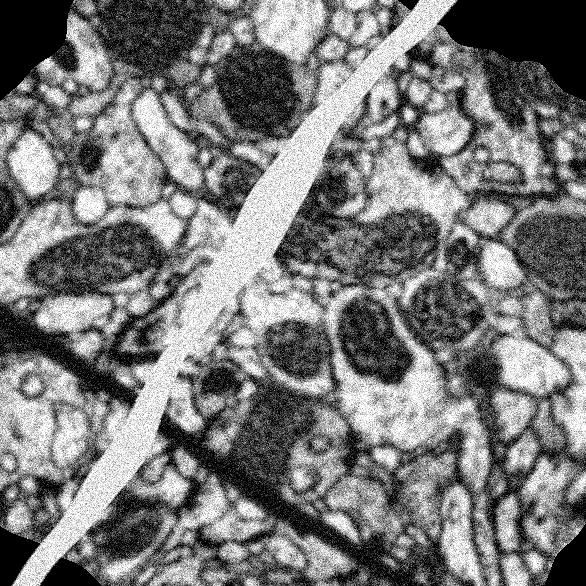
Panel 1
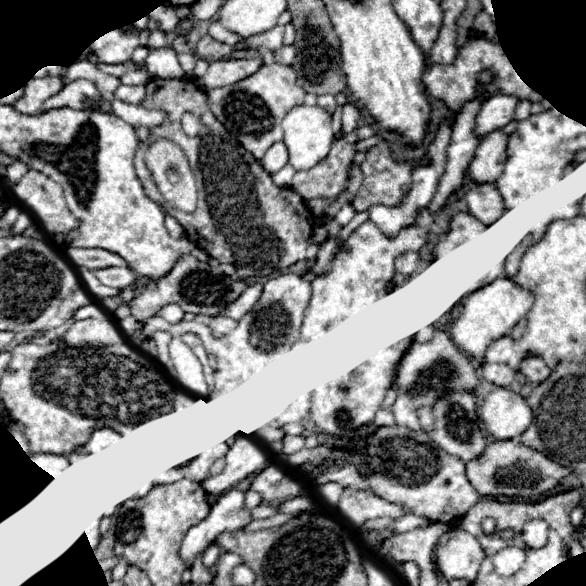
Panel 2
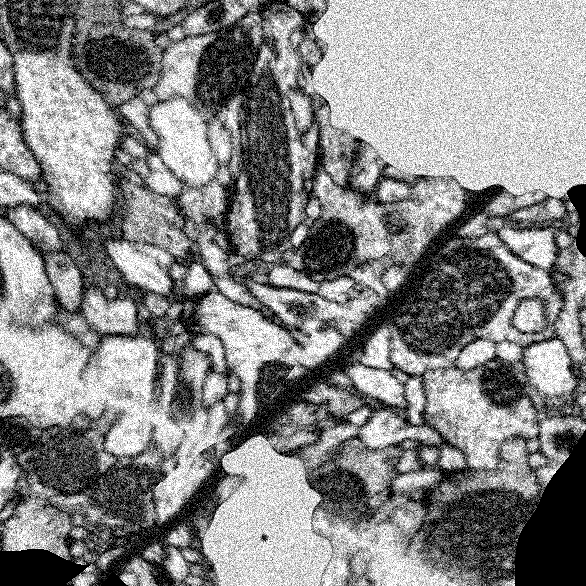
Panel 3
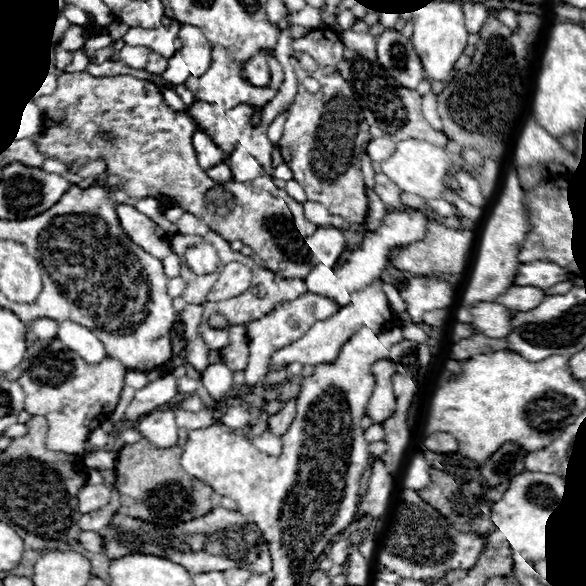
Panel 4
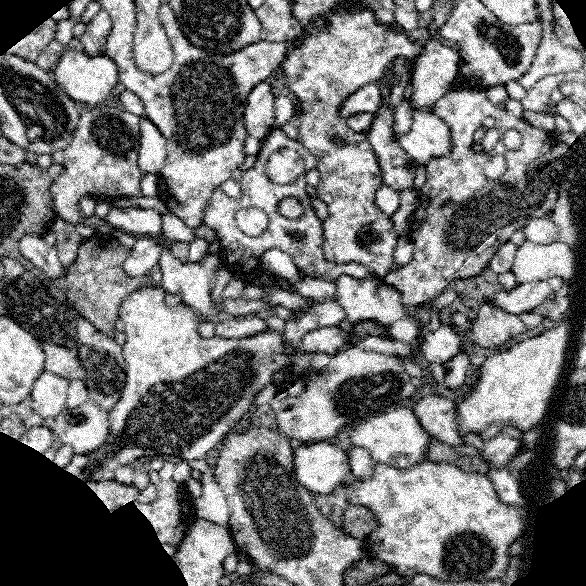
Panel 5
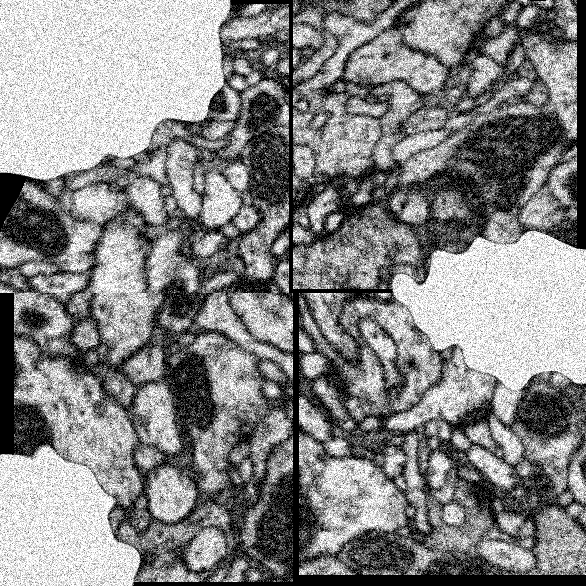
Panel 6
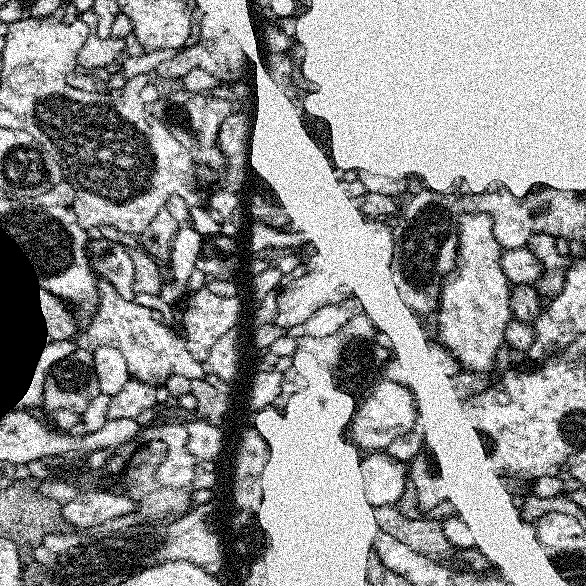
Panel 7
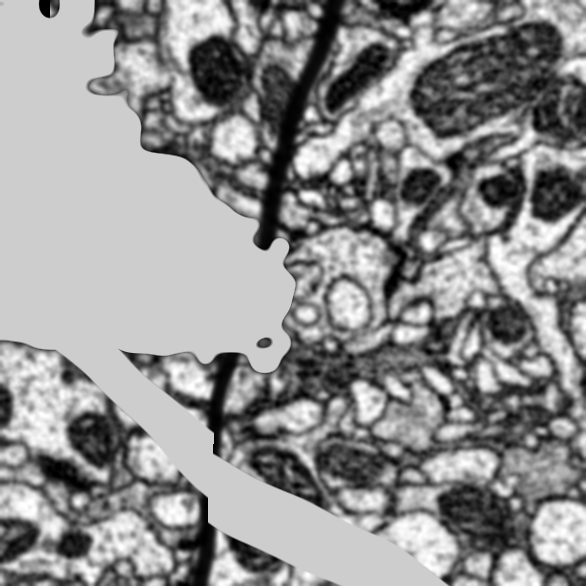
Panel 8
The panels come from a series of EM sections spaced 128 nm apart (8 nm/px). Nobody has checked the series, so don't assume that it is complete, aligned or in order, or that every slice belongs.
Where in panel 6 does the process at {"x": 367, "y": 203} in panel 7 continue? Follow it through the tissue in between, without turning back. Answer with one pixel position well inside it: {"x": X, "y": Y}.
{"x": 211, "y": 242}

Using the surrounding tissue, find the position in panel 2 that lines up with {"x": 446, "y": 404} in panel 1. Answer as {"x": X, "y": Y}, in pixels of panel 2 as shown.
{"x": 398, "y": 249}

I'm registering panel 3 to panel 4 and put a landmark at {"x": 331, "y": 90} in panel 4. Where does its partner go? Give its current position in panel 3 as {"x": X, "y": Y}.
{"x": 277, "y": 77}

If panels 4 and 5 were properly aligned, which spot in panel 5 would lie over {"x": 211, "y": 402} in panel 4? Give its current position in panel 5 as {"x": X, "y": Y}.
{"x": 191, "y": 268}

